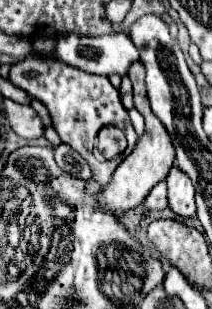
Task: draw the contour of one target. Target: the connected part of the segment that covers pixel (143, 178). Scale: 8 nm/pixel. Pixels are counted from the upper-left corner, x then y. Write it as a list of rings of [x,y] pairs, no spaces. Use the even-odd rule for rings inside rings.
[[[135,63],[129,69],[129,79],[133,83],[135,109],[139,113],[143,113],[143,117],[145,117],[145,133],[143,133],[143,137],[139,137],[135,149],[119,163],[109,185],[105,185],[99,193],[99,201],[113,215],[127,213],[127,211],[135,209],[139,203],[143,203],[143,199],[149,195],[153,185],[157,185],[161,179],[167,177],[167,171],[173,167],[173,161],[175,161],[175,149],[171,147],[171,137],[167,135],[167,129],[163,127],[163,123],[159,123],[159,119],[153,115],[153,111],[149,107],[149,99],[145,93],[145,67],[141,63]]]

